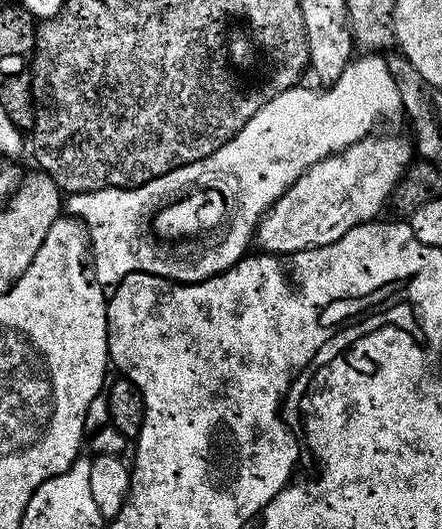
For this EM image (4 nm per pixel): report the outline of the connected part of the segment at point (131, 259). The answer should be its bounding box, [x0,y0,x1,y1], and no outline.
[67,55,401,287]

